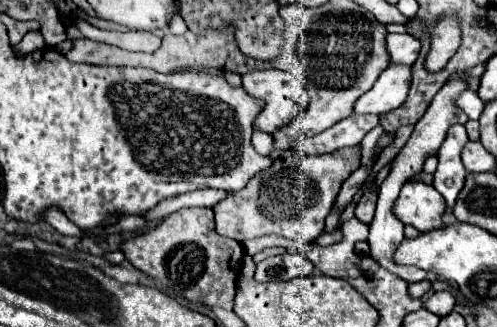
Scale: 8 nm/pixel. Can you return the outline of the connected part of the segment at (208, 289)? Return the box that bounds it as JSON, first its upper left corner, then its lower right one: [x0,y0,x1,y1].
[120,209,244,311]

